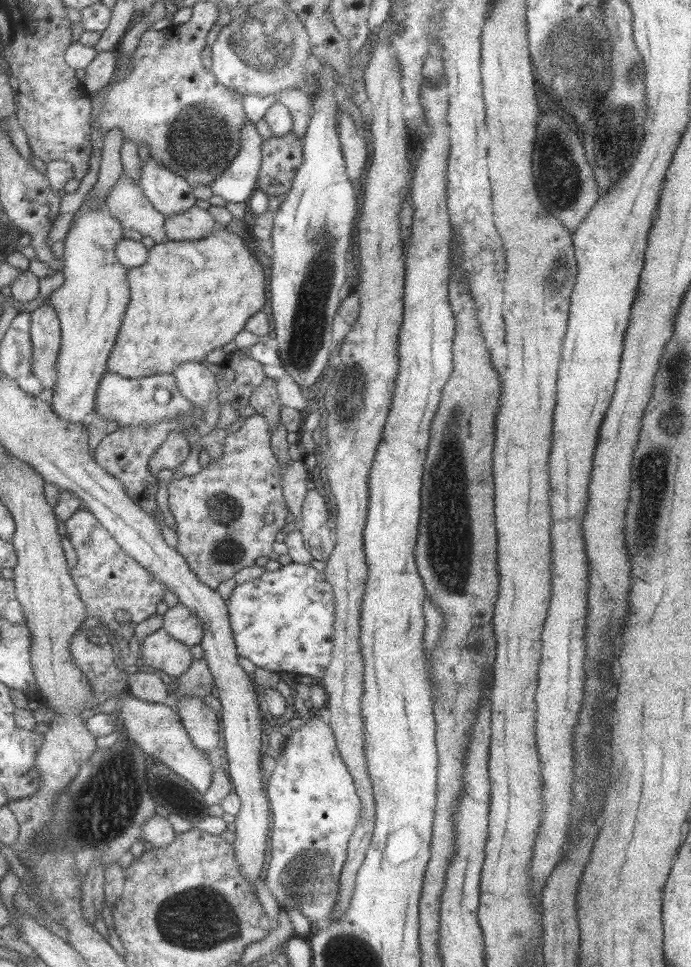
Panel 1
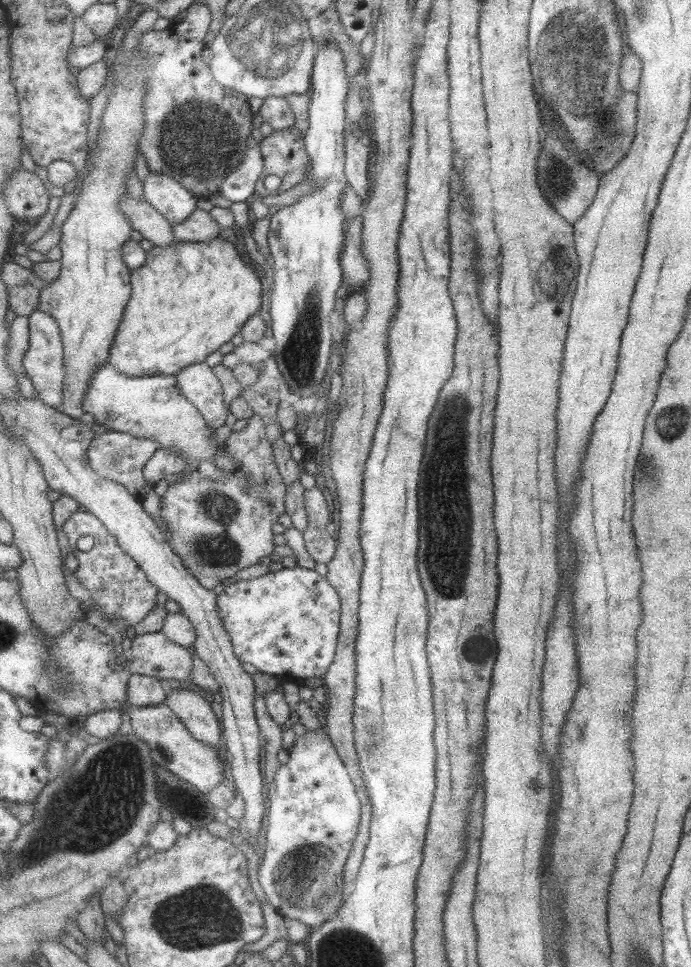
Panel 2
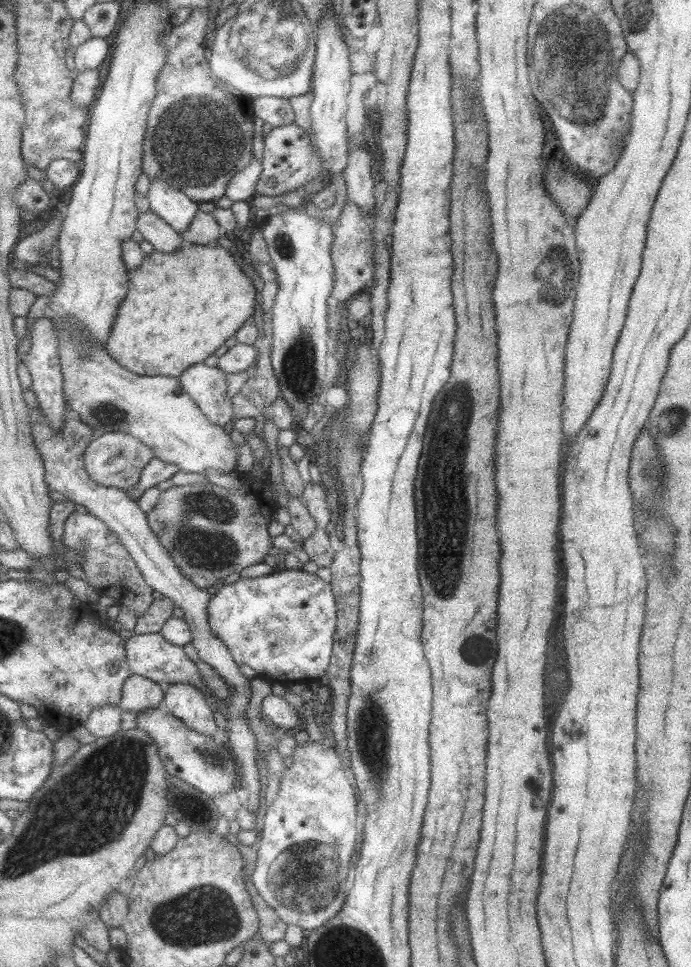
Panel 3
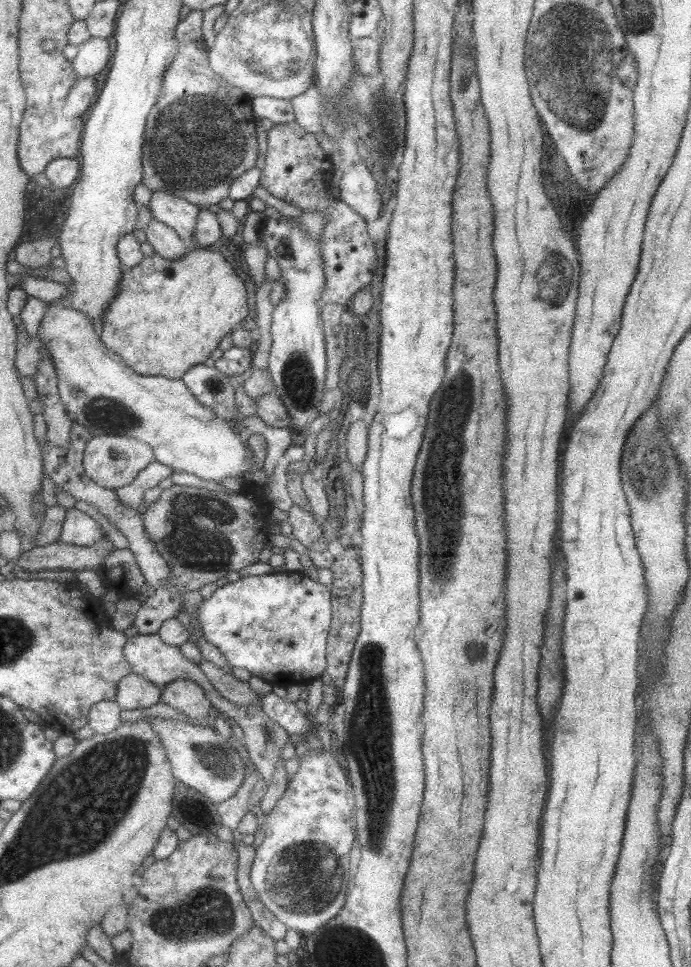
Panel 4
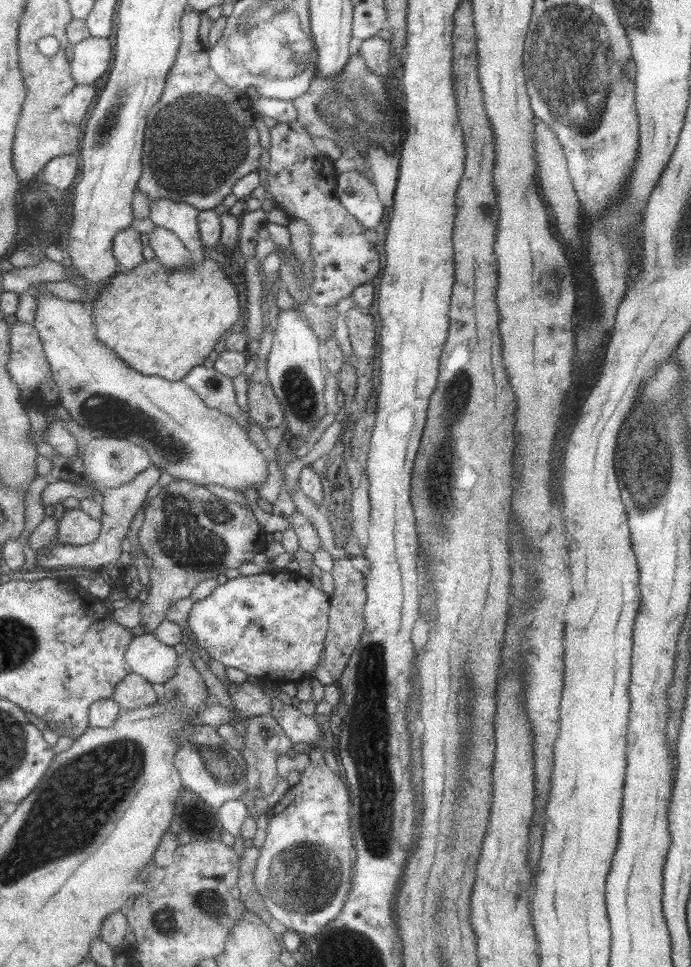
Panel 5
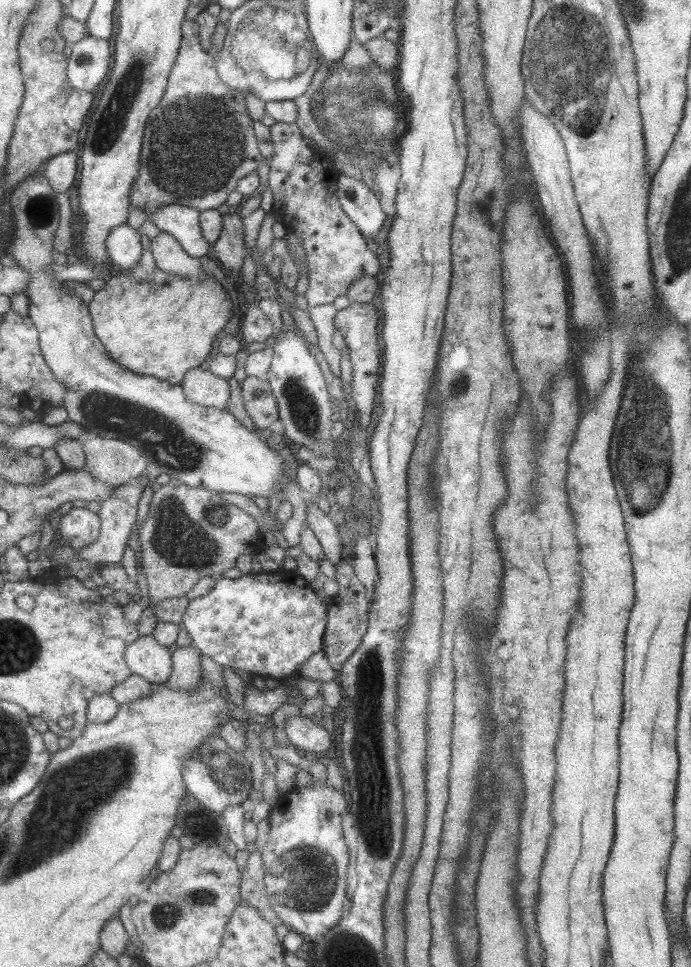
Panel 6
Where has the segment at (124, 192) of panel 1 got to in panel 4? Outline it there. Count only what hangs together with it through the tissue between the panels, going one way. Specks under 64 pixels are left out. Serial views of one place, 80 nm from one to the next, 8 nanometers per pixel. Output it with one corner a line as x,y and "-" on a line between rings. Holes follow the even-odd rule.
152,217
142,231
156,256
165,260
175,260
188,253
187,244
181,241
171,228
155,221

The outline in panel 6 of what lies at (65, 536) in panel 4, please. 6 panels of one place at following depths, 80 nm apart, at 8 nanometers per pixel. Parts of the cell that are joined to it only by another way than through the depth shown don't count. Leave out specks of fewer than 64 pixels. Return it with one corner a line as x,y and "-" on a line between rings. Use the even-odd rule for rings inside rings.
72,507
60,517
58,524
60,534
67,542
70,550
78,552
98,538
100,518
98,513
84,508

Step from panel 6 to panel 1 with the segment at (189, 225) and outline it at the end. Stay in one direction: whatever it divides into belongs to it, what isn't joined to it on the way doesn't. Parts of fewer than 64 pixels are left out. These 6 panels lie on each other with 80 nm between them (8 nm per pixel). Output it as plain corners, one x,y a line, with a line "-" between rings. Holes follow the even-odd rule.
148,157
141,166
138,186
151,206
164,215
187,212
195,204
192,185

